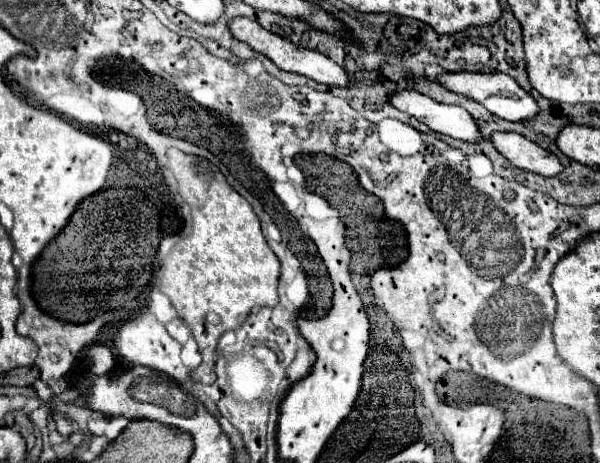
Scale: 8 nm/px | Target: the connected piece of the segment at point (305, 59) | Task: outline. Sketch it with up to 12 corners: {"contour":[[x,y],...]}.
{"contour":[[231,18],[235,40],[285,72],[349,86],[327,56],[295,46],[249,18]]}

